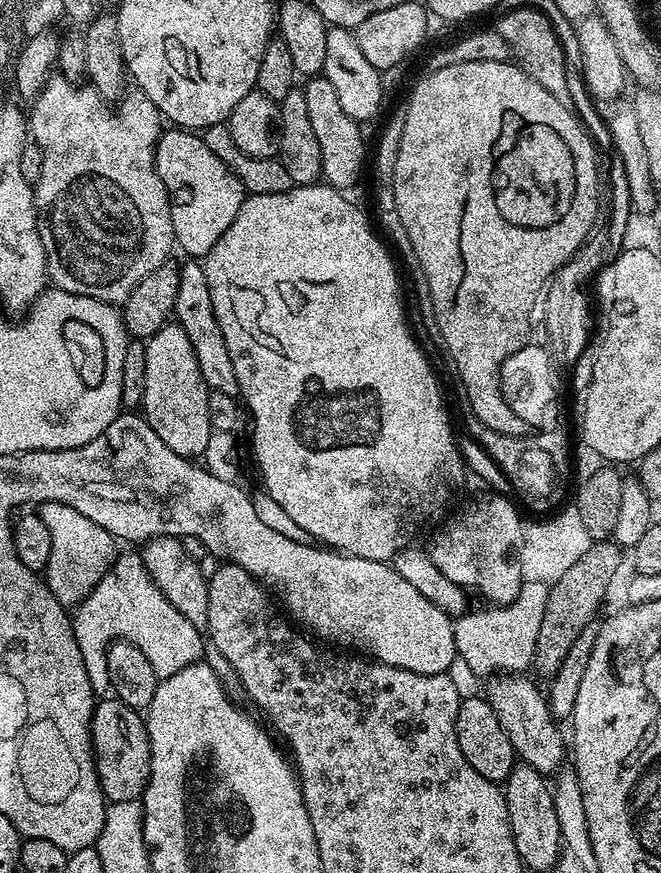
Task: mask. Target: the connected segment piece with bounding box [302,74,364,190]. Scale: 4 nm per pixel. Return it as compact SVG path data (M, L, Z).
M323 74L313 76L303 85L306 107L310 113L310 122L314 135L318 137L318 147L322 150L322 176L331 187L348 190L351 184L360 180L360 171L364 168L364 136L360 133L361 125L338 103L338 93Z

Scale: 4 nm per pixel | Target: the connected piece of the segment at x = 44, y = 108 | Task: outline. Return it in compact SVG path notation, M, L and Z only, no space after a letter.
M53 74L44 83L39 96L31 101L30 104L30 108L32 108L32 112L30 110L30 115L28 116L30 140L31 143L36 144L42 150L42 174L34 182L36 221L38 222L38 230L42 238L42 246L46 250L46 258L48 259L49 281L64 292L98 298L107 304L120 306L127 300L129 294L134 290L134 286L138 286L138 282L142 282L142 278L146 278L146 274L158 270L158 266L166 263L169 257L171 257L168 255L171 254L172 248L174 252L170 202L166 194L166 186L162 182L162 178L158 178L158 170L156 169L156 143L162 131L162 117L158 109L154 106L154 102L150 102L150 98L146 98L146 94L142 91L129 91L115 105L115 108L117 107L116 112L111 112L108 109L111 107L92 87L76 87L80 86L77 86L73 81L67 80L65 76Z

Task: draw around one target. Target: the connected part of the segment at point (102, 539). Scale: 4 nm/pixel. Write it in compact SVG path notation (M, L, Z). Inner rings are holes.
M46 500L39 505L38 514L50 530L50 562L44 568L43 579L60 604L69 610L75 609L112 569L118 555L118 541L102 530L100 522L93 520L87 511L71 504Z

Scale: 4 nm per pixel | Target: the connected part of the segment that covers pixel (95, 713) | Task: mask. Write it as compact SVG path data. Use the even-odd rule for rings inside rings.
M109 698L101 699L92 709L92 755L96 758L96 773L105 801L117 804L140 800L143 797L148 779L150 778L150 742L148 741L148 726L145 717L137 709L126 706L122 701Z

